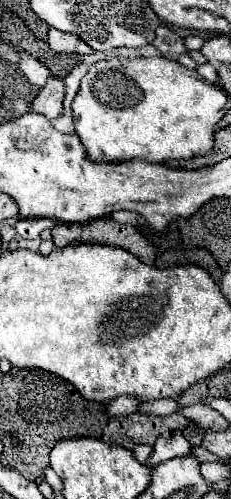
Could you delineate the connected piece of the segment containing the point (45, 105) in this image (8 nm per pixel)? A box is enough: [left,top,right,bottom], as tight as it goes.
[31,76,65,120]

